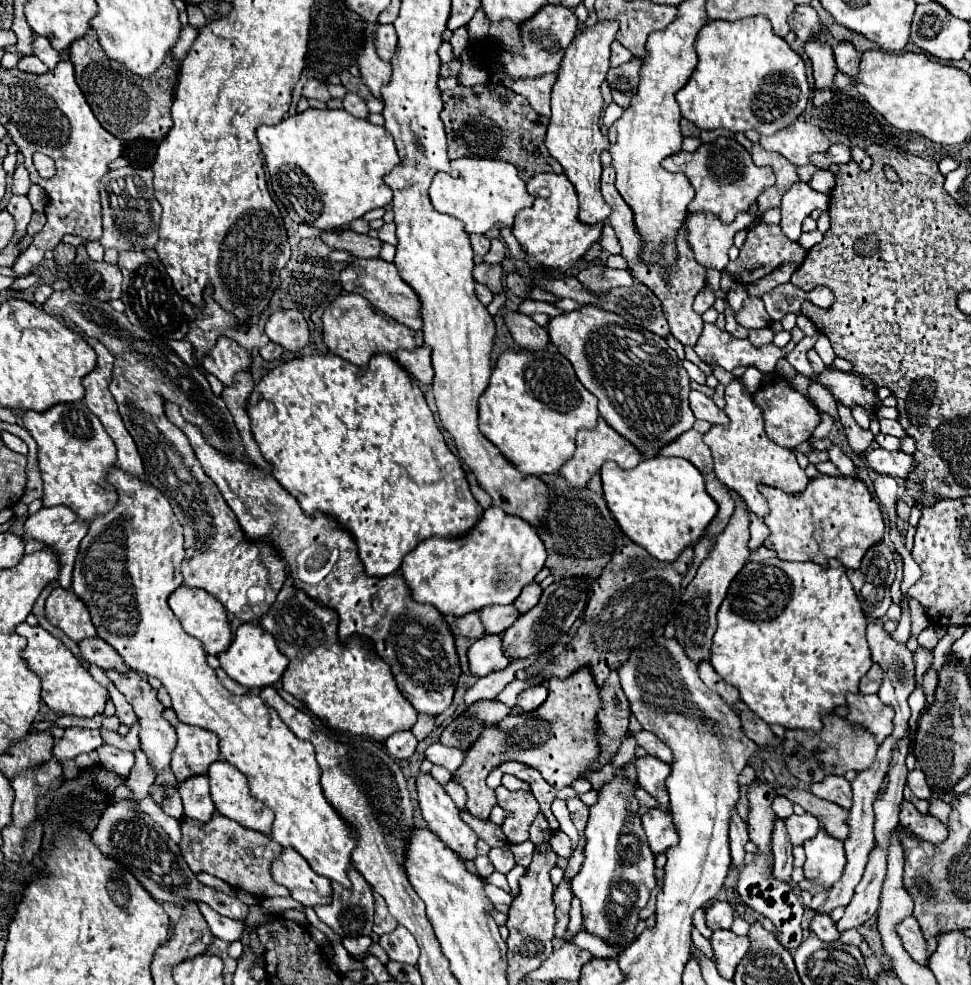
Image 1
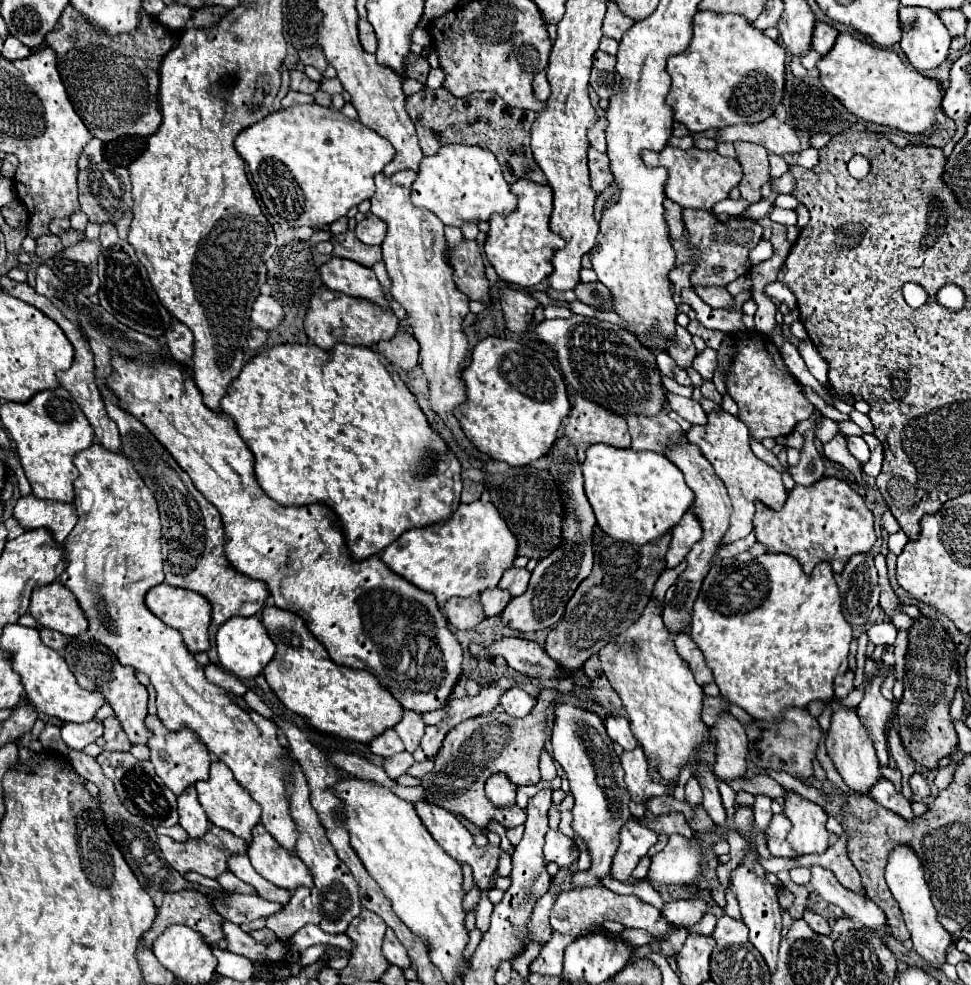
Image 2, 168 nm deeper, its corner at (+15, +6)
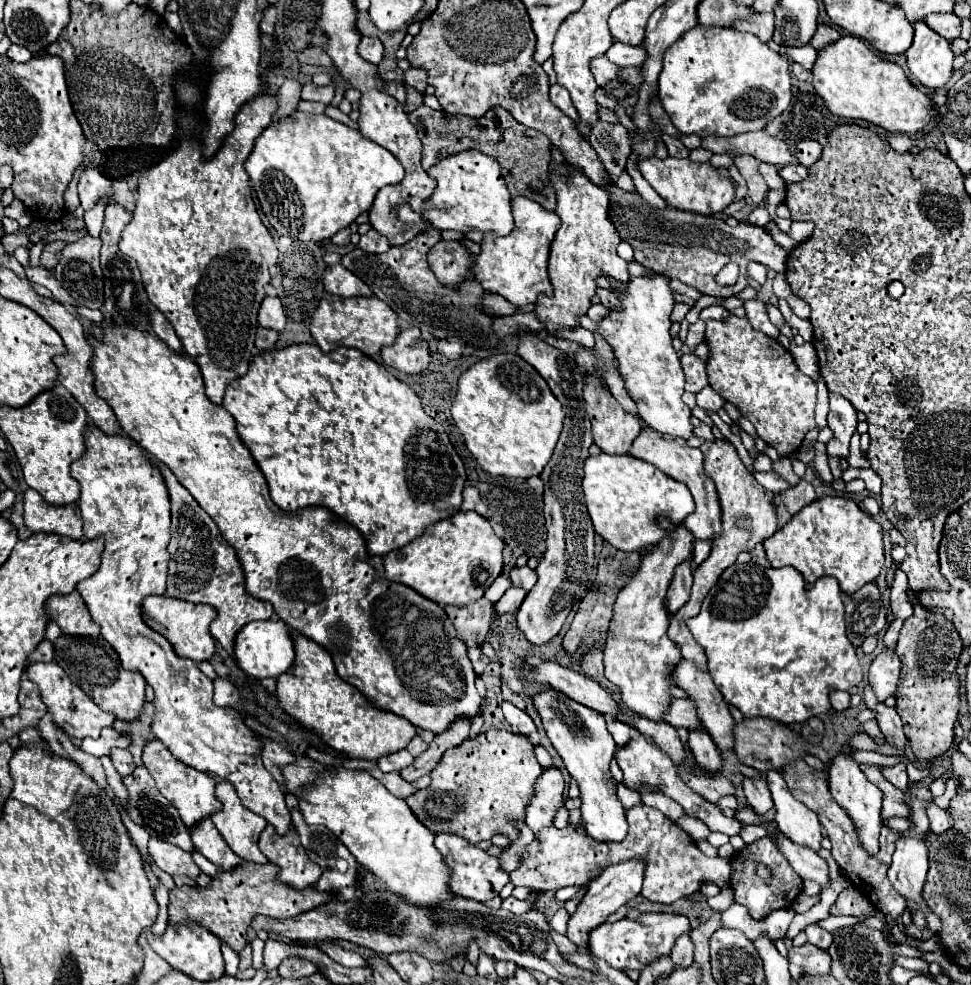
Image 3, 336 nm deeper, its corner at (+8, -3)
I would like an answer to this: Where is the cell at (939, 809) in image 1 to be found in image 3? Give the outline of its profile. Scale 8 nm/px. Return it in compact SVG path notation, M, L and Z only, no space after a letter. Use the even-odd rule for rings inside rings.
M865 686L865 688L863 688L863 702L865 702L865 706L867 706L869 710L873 710L873 712L877 714L875 720L877 720L877 724L879 724L885 740L887 740L889 744L893 744L893 746L897 746L897 748L903 750L905 744L907 744L907 738L905 738L905 734L903 734L903 724L901 724L899 714L897 714L893 708L887 708L883 702L879 702L879 700L875 698L871 686Z

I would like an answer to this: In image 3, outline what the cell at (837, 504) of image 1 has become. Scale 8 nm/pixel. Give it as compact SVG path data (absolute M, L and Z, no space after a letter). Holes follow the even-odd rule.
M835 496L805 506L781 530L767 538L763 546L773 568L793 566L801 572L807 588L811 588L817 578L833 576L849 596L861 590L867 582L875 582L885 562L881 526L853 500Z

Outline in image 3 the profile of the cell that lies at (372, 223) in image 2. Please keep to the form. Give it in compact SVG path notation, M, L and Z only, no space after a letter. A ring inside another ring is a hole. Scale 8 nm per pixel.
M373 228L365 236L361 236L357 246L365 252L387 252L391 248L391 246L387 246L387 242L383 242L383 238L379 238L379 234L375 234Z

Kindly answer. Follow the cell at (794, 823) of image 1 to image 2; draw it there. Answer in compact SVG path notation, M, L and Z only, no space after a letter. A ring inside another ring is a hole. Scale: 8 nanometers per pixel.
M784 813L772 817L772 825L768 827L766 841L768 841L768 849L774 857L796 857L796 853L792 853L792 849L786 841L786 835L790 829L792 829L792 823L788 821L788 817Z

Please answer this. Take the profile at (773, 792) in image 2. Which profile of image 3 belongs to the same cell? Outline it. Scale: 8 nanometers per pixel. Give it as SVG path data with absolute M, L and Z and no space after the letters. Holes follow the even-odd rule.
M683 768L677 770L679 778L691 786L691 790L695 794L699 794L701 798L705 798L707 802L711 804L717 804L719 798L723 796L729 796L729 794L735 794L735 786L723 776L723 774L715 774L715 776L697 776L697 774L691 774Z

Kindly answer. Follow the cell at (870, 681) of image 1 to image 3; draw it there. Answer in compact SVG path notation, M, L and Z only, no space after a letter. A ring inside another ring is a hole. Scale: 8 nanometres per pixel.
M833 690L829 694L829 700L831 700L833 710L845 710L849 706L849 694L847 692L841 692L841 690Z

